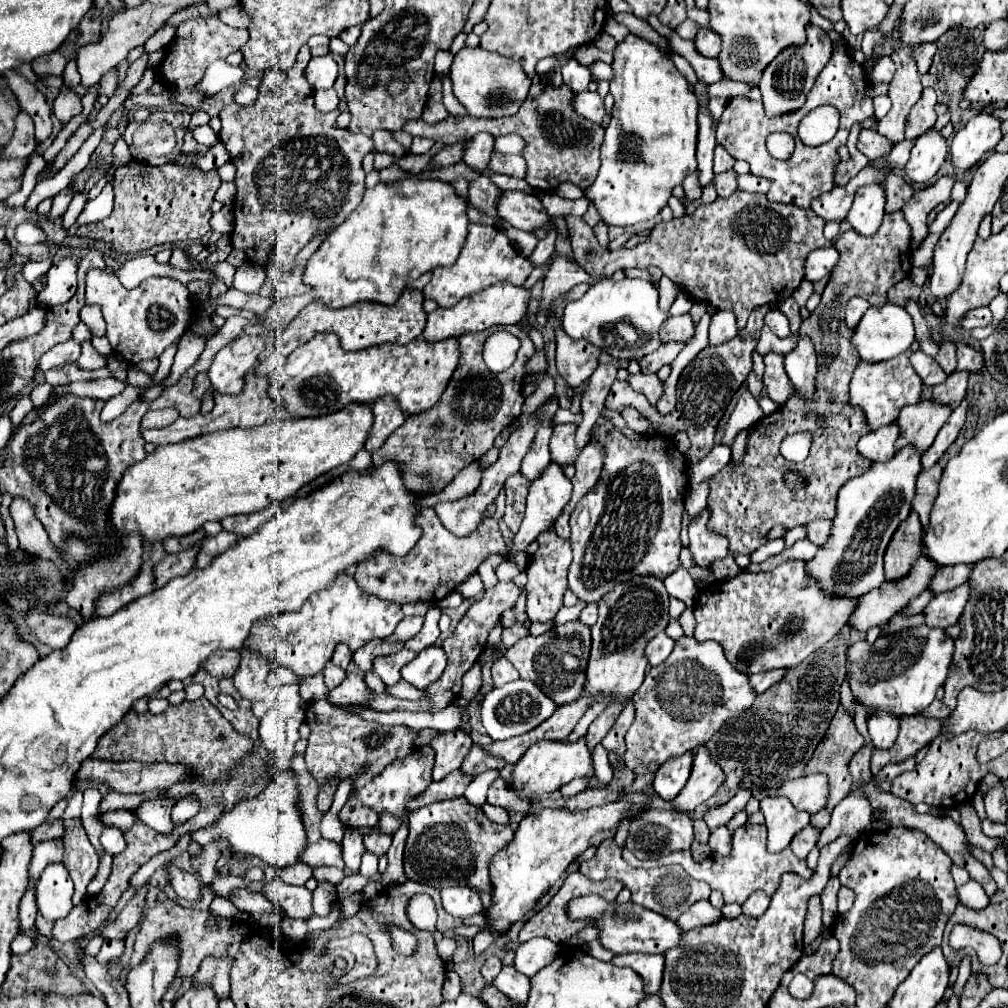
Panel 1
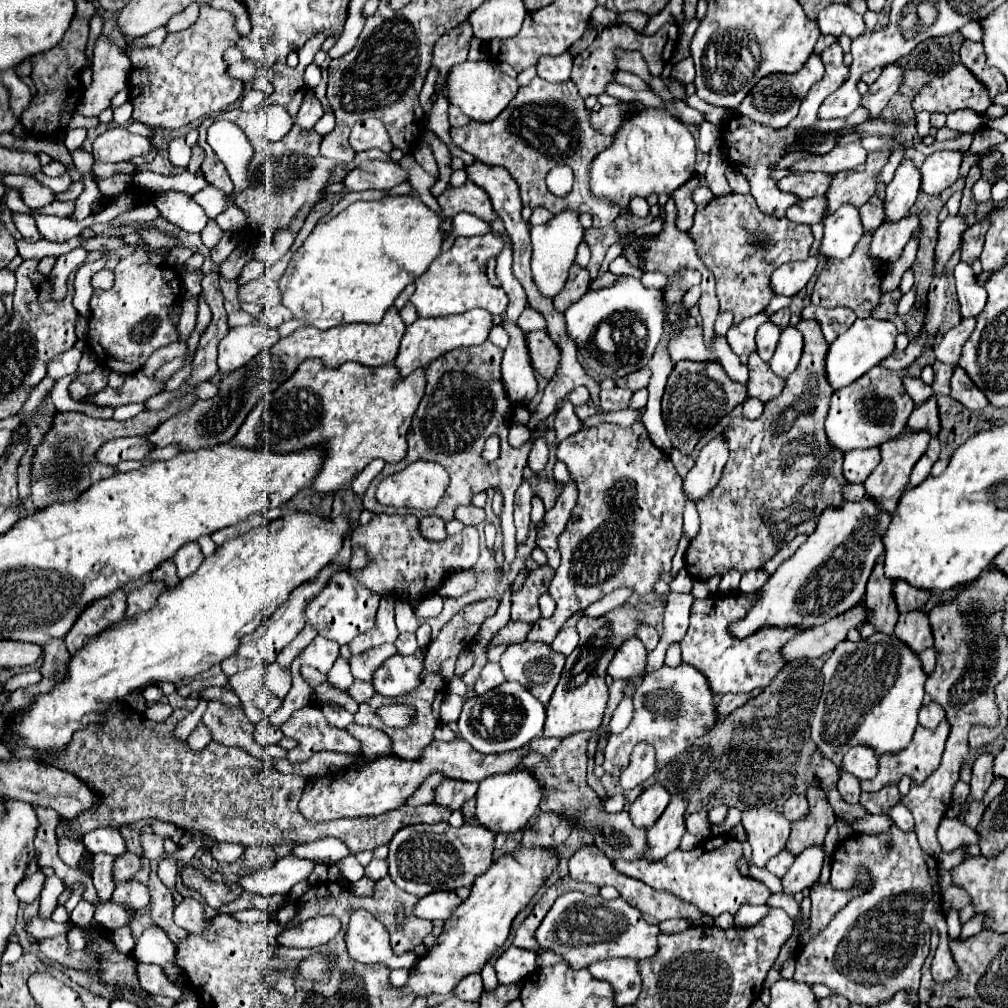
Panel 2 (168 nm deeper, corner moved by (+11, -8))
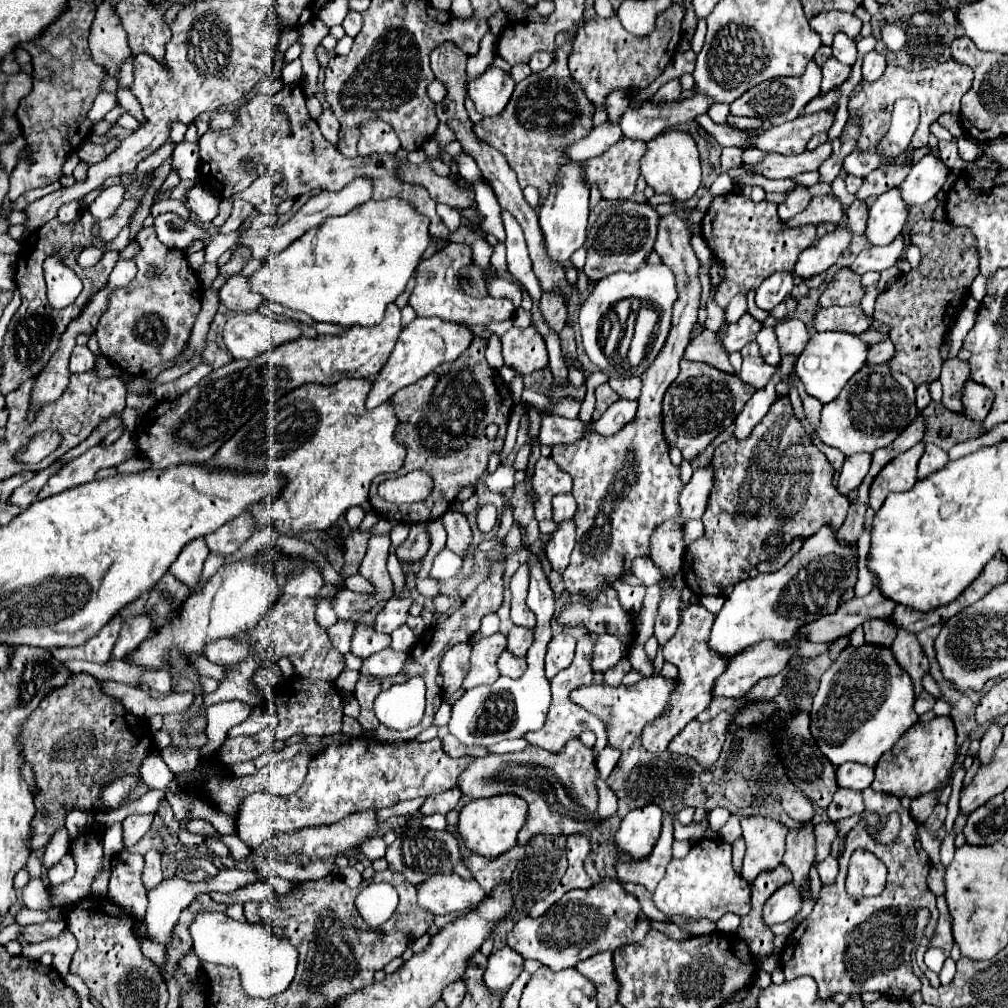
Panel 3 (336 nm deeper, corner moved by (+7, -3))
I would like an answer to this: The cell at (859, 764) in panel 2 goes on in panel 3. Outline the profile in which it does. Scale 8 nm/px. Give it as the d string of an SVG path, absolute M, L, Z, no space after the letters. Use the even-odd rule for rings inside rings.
M844 763L836 769L836 783L842 789L864 791L866 787L870 787L872 779L874 779L874 769L858 763Z

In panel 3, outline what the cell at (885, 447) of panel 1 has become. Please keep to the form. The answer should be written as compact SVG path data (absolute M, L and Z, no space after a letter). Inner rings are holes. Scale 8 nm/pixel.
M864 453L846 457L842 473L840 473L840 479L838 479L838 491L840 491L840 495L848 495L852 489L856 489L862 483L862 479L868 473L870 459L872 457L864 455Z

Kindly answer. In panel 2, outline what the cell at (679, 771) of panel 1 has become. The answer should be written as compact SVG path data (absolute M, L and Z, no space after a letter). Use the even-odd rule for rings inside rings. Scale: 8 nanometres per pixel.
M652 784L630 804L630 816L636 826L650 828L670 802L670 792L662 784Z

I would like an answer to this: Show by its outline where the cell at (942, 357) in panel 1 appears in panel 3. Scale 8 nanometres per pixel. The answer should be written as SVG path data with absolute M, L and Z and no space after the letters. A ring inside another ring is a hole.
M950 359L950 361L946 361L942 365L942 375L940 375L940 383L944 387L942 405L946 409L956 411L956 413L964 413L962 389L966 385L966 381L970 381L970 365L968 365L968 361Z

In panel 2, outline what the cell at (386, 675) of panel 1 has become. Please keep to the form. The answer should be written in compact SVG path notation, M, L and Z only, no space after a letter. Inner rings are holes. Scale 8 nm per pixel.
M382 644L380 648L370 648L370 652L362 652L360 656L352 656L350 658L352 676L362 682L372 682L376 670L394 654L396 654L394 644Z

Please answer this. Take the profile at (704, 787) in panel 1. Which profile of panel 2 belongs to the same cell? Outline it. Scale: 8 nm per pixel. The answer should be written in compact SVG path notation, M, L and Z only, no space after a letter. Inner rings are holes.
M674 794L666 812L648 830L650 850L646 860L662 860L668 852L678 848L680 838L686 834L686 826L684 826L686 808L688 808L688 796Z

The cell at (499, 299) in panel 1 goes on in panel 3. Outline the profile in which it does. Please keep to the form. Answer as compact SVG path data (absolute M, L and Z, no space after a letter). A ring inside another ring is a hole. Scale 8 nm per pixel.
M416 317L410 325L406 325L402 329L396 347L390 353L388 363L376 375L376 379L372 383L372 389L368 393L368 399L366 399L366 407L374 409L374 407L382 405L396 391L416 383L422 377L426 377L438 365L442 365L446 361L456 361L462 355L462 351L466 351L470 347L470 343L472 343L472 335L470 335L470 331L466 327L460 327L460 325L454 325L454 323L444 323L442 319Z

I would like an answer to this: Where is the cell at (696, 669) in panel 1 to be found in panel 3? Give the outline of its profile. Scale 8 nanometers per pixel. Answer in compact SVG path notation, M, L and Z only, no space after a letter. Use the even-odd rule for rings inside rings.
M646 677L636 685L618 685L610 687L606 683L590 683L574 689L570 699L584 707L588 713L594 713L598 719L604 721L608 733L608 745L620 751L628 751L630 745L640 737L644 725L662 715L664 707L668 707L668 695L676 689L676 681L664 677Z

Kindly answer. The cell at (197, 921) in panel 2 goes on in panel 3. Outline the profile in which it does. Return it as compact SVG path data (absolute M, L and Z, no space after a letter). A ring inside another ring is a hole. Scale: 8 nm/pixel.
M198 913L192 927L194 953L202 963L234 967L240 973L240 983L250 997L268 999L286 991L294 979L298 951L286 939L274 935L268 925L234 921L226 913Z

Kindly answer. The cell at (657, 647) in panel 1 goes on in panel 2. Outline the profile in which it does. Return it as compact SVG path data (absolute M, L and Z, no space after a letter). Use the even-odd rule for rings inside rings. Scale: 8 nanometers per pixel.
M638 638L628 640L628 644L624 644L620 652L616 652L612 664L608 666L608 676L612 676L614 680L640 676L646 670L646 658L648 650L644 648L644 644Z

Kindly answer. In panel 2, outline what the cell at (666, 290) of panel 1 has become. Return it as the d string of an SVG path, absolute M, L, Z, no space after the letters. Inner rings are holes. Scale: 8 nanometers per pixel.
M646 272L641 278L642 283L646 287L664 288L668 278L661 272Z

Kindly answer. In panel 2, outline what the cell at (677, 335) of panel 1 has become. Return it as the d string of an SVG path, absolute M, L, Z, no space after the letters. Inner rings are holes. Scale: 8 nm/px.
M702 326L696 328L686 328L684 332L676 332L676 336L672 336L670 344L668 344L668 352L670 358L674 362L680 360L716 360L714 354L710 354L710 350L704 344L704 330Z

